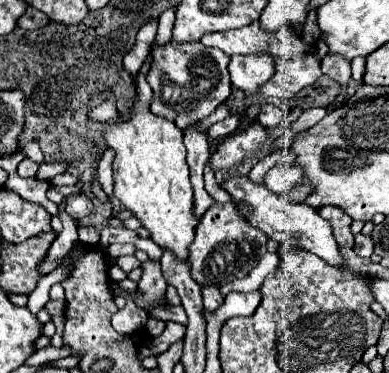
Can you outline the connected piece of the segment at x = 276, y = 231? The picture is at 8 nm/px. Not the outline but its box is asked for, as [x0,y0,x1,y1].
[223,176,341,266]

